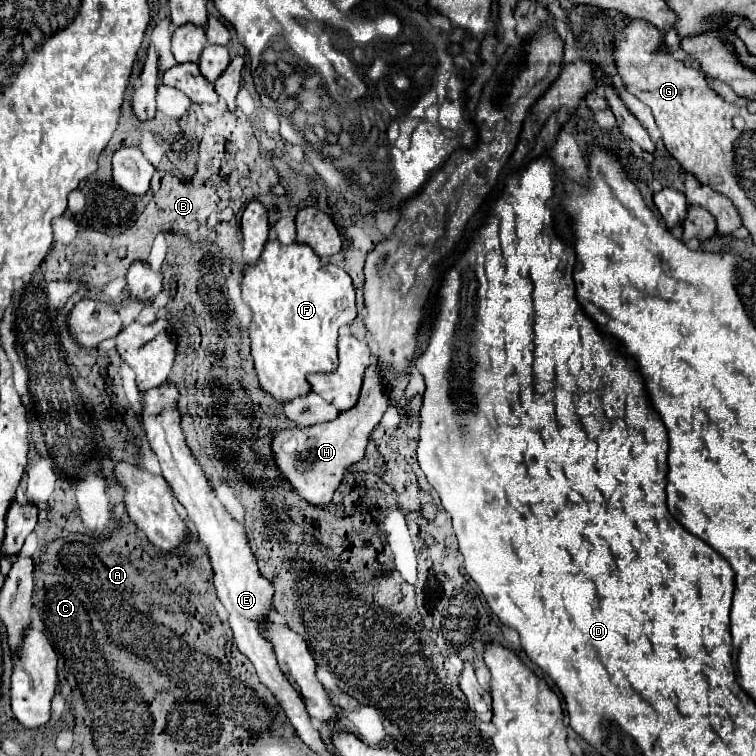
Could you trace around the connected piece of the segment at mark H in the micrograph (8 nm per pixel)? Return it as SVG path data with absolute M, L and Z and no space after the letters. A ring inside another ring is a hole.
M372 360L364 374L360 400L352 410L342 412L334 422L314 424L308 428L290 428L274 434L272 452L276 456L278 470L304 500L318 506L328 504L346 468L364 458L370 432L380 424L388 404L390 404L390 394L388 394L386 378L382 374L378 360Z

